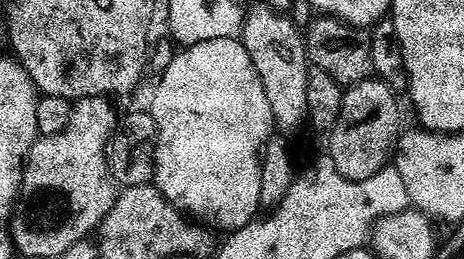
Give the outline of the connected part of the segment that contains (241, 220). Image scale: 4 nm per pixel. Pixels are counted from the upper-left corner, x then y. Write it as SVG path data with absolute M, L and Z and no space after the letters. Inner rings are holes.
M213 37L209 41L197 41L188 43L182 49L176 50L162 68L163 76L151 95L149 110L155 122L155 177L154 184L159 192L171 202L178 211L198 221L216 232L230 233L239 227L245 226L256 218L257 209L261 204L261 165L263 145L272 138L275 118L269 109L269 97L265 97L265 85L261 85L261 77L257 77L257 69L253 69L253 61L249 61L249 53L245 53L245 45L239 37Z

